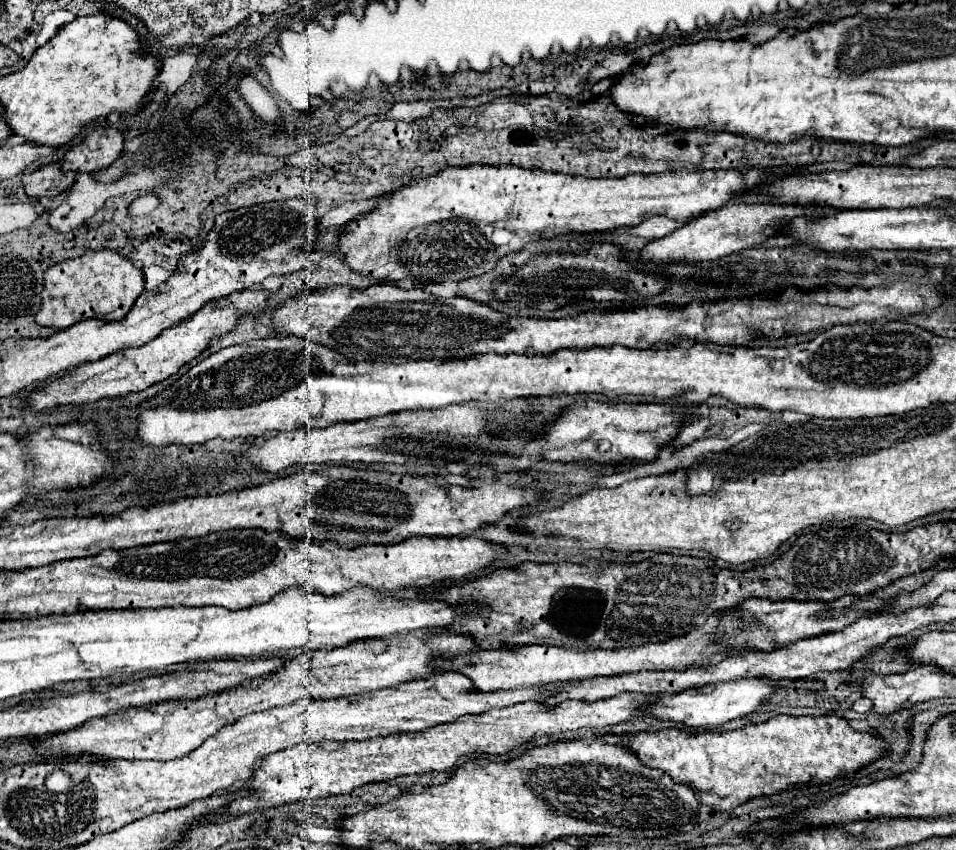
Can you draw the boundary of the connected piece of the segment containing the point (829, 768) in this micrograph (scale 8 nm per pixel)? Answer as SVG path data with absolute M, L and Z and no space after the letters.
M777 715L765 723L745 725L737 731L687 733L683 729L661 729L657 733L625 735L625 739L629 739L629 749L633 749L645 765L659 767L661 771L669 773L677 783L689 785L699 797L703 797L703 805L711 805L717 811L733 811L737 805L743 805L749 799L801 787L811 783L815 777L817 785L831 783L837 777L845 777L847 773L855 773L871 765L873 761L881 759L887 751L887 743L883 739L871 733L859 733L851 729L849 721L837 715L821 715L821 717Z

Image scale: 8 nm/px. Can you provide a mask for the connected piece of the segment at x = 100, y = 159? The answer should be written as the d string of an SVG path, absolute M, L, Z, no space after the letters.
M95 129L83 143L71 147L61 161L63 171L75 173L95 173L107 169L123 153L123 135L113 129Z

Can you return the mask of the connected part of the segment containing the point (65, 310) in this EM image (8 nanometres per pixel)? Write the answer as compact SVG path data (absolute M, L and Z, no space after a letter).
M113 249L87 251L83 257L57 263L45 271L45 283L41 291L43 305L35 315L35 321L55 329L67 329L83 319L117 321L129 313L143 289L143 271L137 269L129 259L121 257Z

